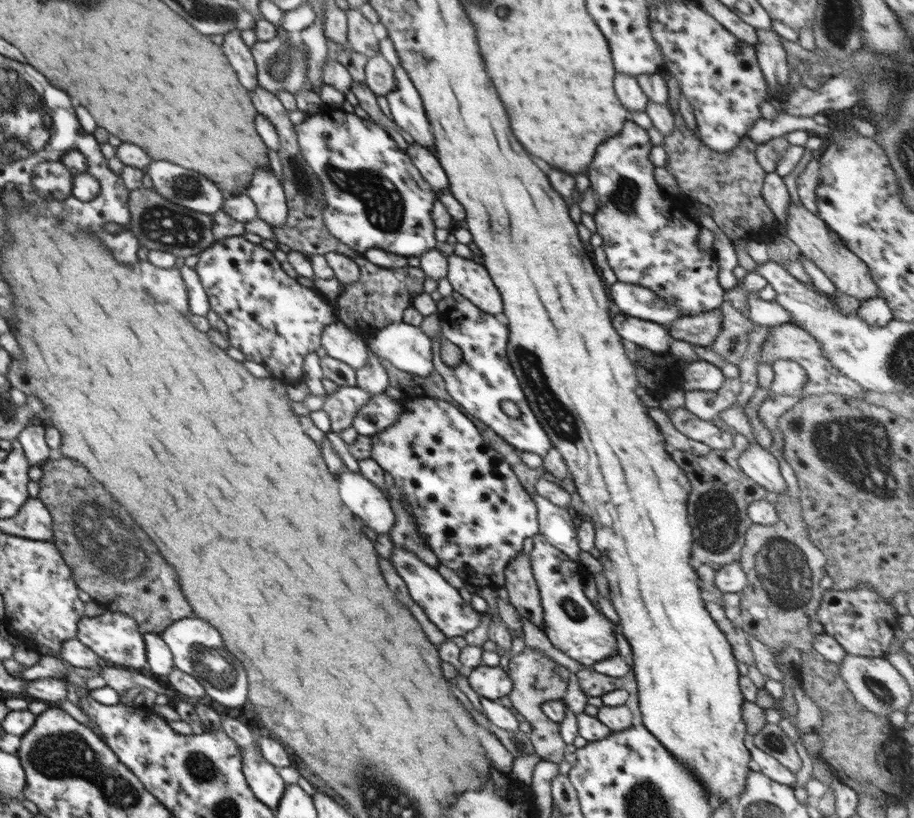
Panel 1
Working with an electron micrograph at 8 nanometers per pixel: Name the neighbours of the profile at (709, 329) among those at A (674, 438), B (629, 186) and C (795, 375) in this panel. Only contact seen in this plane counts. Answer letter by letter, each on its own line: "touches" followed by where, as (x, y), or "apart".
A: apart
B: touches (701, 313)
C: apart

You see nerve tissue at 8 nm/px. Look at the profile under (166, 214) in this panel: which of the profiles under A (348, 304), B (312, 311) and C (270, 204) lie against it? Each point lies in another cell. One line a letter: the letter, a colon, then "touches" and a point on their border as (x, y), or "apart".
A: apart
B: touches (206, 248)
C: apart

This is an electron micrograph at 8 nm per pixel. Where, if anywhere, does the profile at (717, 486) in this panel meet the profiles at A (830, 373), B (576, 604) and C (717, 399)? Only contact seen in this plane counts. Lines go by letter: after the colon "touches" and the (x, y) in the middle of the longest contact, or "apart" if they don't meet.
A: apart
B: apart
C: apart

